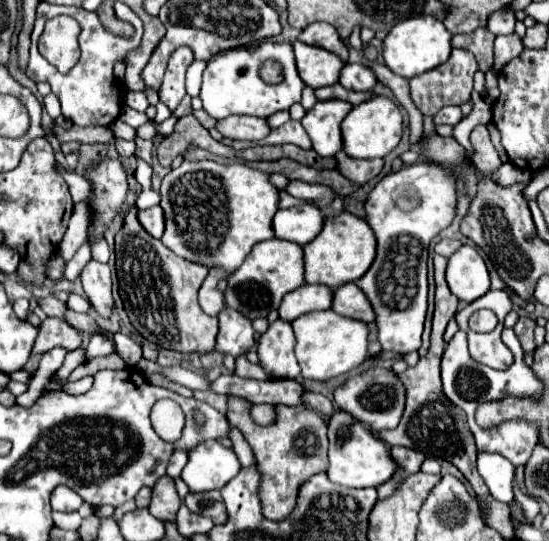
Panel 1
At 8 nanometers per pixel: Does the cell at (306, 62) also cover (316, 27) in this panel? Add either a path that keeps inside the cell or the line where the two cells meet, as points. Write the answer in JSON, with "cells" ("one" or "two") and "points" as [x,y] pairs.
{"cells":"two","points":[[298,39],[305,44],[329,50],[329,52],[340,56],[341,60],[347,62]]}

